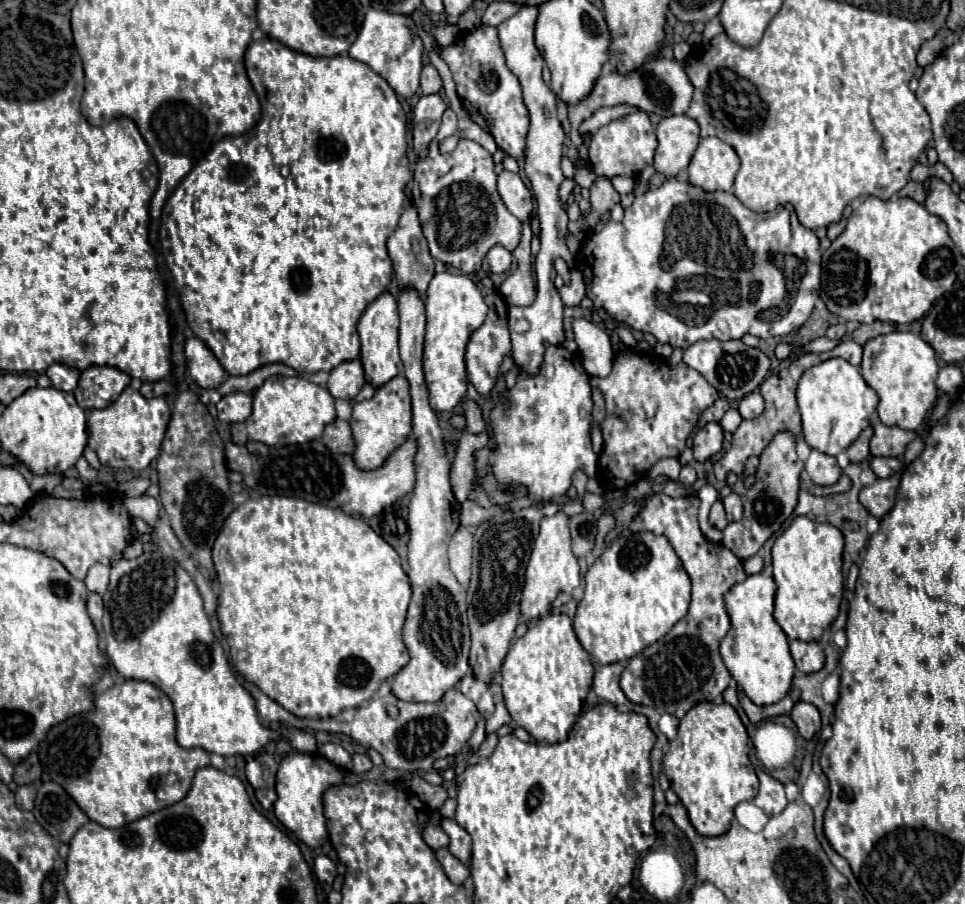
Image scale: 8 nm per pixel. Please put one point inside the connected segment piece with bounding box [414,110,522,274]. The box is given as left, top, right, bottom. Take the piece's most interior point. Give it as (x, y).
(463, 215)

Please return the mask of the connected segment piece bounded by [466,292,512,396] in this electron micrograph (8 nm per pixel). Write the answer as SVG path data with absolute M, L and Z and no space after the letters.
M488 294L486 296L486 304L490 308L488 312L488 318L486 322L470 336L470 342L468 342L468 348L466 348L466 370L468 370L468 378L470 382L474 384L474 388L486 396L496 380L498 380L498 368L500 368L500 362L504 360L504 356L510 352L510 332L508 332L508 306L506 302L496 294Z

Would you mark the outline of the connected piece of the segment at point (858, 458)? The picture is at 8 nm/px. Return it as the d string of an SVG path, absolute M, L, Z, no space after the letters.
M868 426L860 436L858 440L848 448L848 456L850 456L850 462L862 462L866 458L870 458L870 450L868 450L868 444L870 444L870 438L872 438L872 426Z

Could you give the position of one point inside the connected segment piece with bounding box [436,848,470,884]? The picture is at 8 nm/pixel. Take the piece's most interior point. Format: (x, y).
(455, 870)

